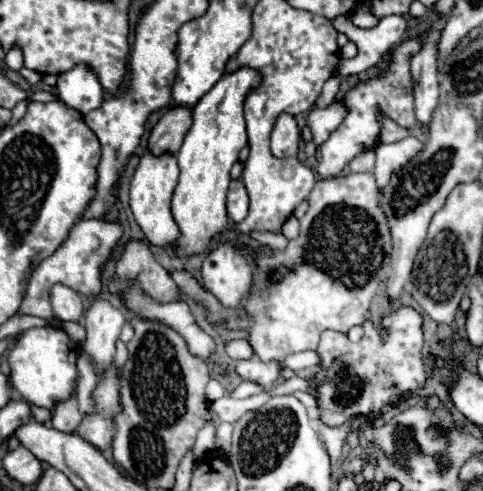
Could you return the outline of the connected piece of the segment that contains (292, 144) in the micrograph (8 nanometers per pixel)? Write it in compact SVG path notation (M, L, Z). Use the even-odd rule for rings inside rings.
M281 114L271 132L271 152L277 158L297 156L299 142L301 142L301 132L297 128L295 118L289 114Z

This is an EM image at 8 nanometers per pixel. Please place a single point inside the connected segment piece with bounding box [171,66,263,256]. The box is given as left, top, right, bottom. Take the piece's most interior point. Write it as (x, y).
(217, 135)

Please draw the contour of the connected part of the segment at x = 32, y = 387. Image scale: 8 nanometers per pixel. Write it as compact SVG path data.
M29 328L17 338L15 346L9 352L11 384L17 390L17 394L25 398L29 404L53 410L55 404L71 398L71 394L77 388L77 356L79 346L69 338L69 334L63 328Z

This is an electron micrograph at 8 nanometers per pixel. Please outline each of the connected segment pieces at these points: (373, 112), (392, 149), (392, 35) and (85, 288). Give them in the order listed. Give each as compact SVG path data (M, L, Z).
M425 36L405 40L395 50L393 64L389 66L389 70L385 70L381 76L377 76L369 82L361 82L343 98L343 102L349 108L349 114L343 120L343 124L321 144L321 160L317 166L317 174L321 178L337 176L349 160L353 160L359 152L373 148L377 144L377 140L379 140L377 110L383 110L383 114L389 114L403 128L413 126L413 80L411 80L411 72L409 72L409 60L421 48L423 38Z
M409 136L395 144L381 144L381 146L377 150L377 160L375 160L375 178L379 192L383 192L393 172L401 170L405 162L409 162L423 149L423 142Z
M391 14L379 20L375 28L357 28L349 16L338 16L333 20L333 25L339 33L347 35L350 41L357 44L357 56L352 59L341 59L337 74L351 76L361 74L363 68L373 68L379 64L393 46L397 46L407 30L407 20L401 14Z
M107 220L77 222L71 228L67 240L33 270L23 294L23 304L17 314L29 314L46 320L53 318L49 290L53 284L59 284L59 282L73 288L79 294L97 296L101 292L101 268L109 260L109 254L117 246L119 238L121 238L121 224L117 222L107 222Z

